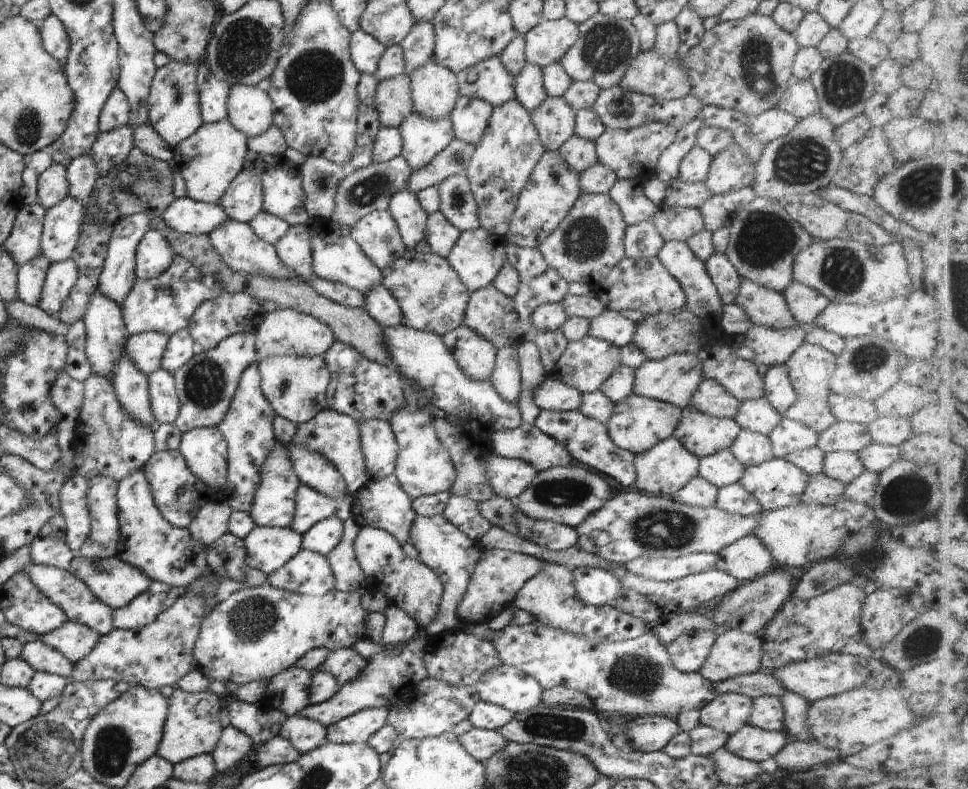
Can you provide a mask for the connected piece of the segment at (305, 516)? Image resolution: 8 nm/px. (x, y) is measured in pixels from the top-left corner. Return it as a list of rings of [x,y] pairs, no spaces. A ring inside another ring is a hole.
[[[299,483],[294,494],[293,516],[288,527],[302,535],[321,519],[336,516],[340,521],[344,521],[351,516],[352,502],[353,496],[349,493],[337,500],[328,499]]]

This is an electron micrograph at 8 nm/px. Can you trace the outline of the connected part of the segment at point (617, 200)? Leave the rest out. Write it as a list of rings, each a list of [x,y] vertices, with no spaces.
[[[640,178],[616,180],[607,194],[619,208],[626,225],[636,225],[647,221],[658,209],[658,206],[643,195],[641,186]]]

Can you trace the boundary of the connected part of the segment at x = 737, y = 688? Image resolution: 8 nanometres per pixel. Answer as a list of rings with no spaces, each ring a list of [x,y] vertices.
[[[763,670],[731,677],[721,682],[712,683],[712,685],[718,695],[721,693],[739,693],[752,699],[763,695],[779,698],[784,692],[787,692],[778,678],[775,678],[771,673],[763,672]]]

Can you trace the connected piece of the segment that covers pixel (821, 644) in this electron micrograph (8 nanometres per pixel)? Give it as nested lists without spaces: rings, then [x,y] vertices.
[[[845,583],[810,599],[793,596],[785,599],[759,634],[761,641],[767,642],[763,644],[763,656],[771,658],[774,669],[828,653],[872,658],[871,649],[862,643],[861,638],[860,614],[864,595],[859,587]]]

